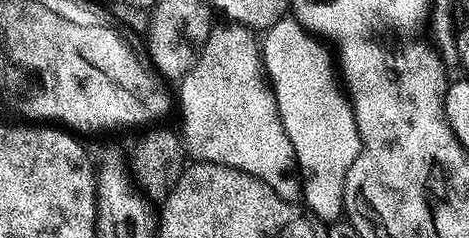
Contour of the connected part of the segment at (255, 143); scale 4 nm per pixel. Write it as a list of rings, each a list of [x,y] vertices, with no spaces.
[[[236,25],[234,27],[218,27],[211,26],[208,37],[204,41],[198,53],[198,58],[194,60],[194,64],[190,70],[182,76],[178,91],[178,99],[182,102],[182,127],[180,126],[180,135],[184,140],[185,154],[191,160],[201,161],[203,163],[219,163],[225,167],[232,169],[240,169],[244,173],[248,173],[252,177],[256,177],[260,181],[264,181],[264,185],[268,185],[268,189],[272,189],[280,198],[289,203],[298,203],[302,199],[302,180],[298,174],[298,162],[296,161],[296,153],[292,149],[292,141],[288,141],[288,133],[284,133],[284,121],[280,121],[280,109],[276,105],[276,97],[274,89],[264,78],[264,64],[260,54],[259,46],[249,39],[247,32]]]

